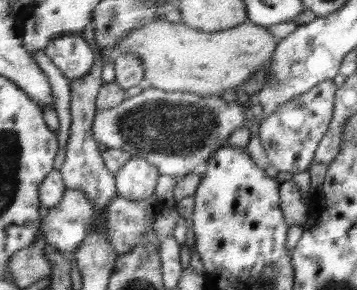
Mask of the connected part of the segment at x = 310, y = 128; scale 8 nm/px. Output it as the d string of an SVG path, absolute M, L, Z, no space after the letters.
M332 79L312 87L305 94L293 98L273 111L273 115L260 123L259 139L265 149L270 164L277 171L301 173L312 163L317 146L325 135L334 112L336 86Z

